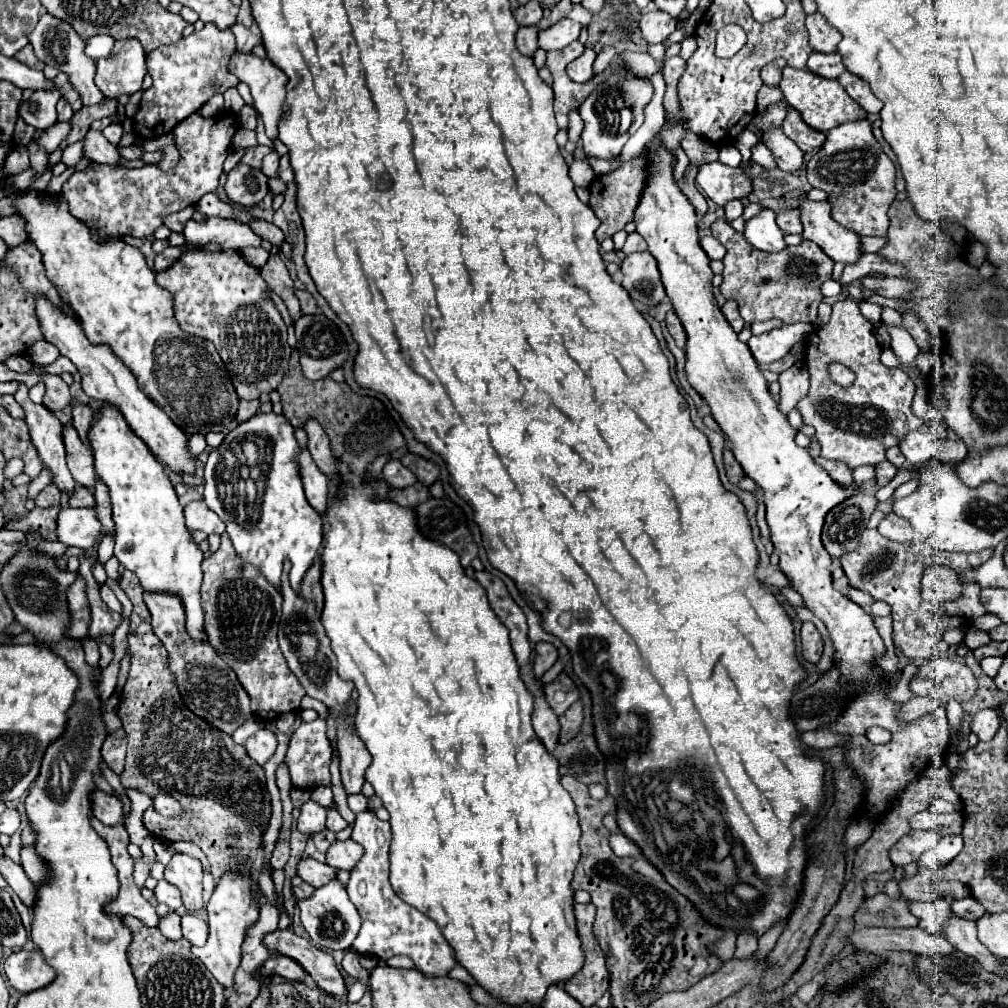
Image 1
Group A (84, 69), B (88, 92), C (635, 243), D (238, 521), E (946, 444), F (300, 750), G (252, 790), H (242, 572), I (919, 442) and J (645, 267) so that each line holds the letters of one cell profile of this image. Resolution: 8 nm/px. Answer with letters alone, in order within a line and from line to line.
A B
C
D
E I
F
G
H
J

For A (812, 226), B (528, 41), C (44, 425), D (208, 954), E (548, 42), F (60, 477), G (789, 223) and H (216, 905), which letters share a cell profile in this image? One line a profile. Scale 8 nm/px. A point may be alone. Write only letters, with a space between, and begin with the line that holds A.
A
B
C F
D H
E
G

